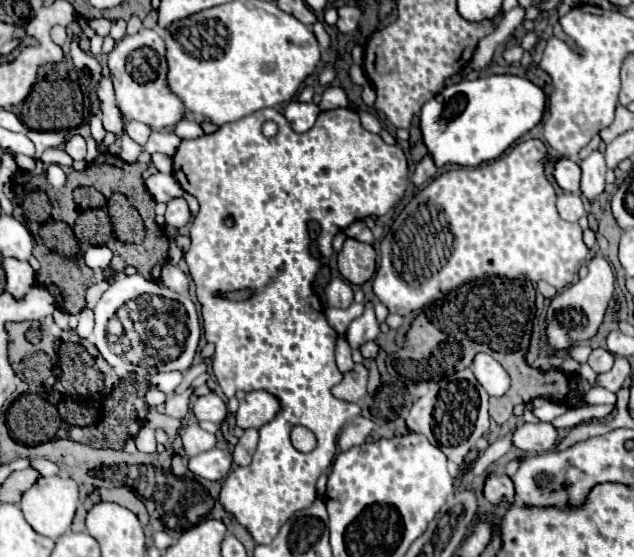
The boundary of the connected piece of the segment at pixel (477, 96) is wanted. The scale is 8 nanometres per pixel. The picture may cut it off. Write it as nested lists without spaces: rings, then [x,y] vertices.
[[[482,76],[476,80],[462,80],[444,88],[438,96],[430,98],[420,112],[422,140],[430,152],[430,158],[438,168],[446,164],[458,166],[480,166],[482,162],[492,162],[504,154],[522,134],[532,130],[544,112],[544,92],[526,78],[518,76]]]

